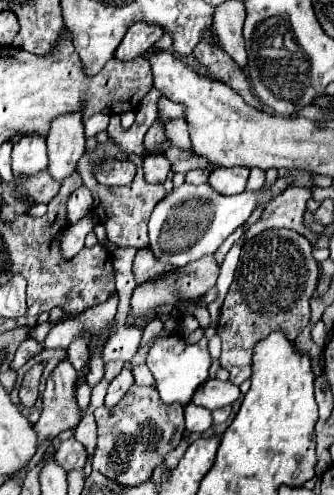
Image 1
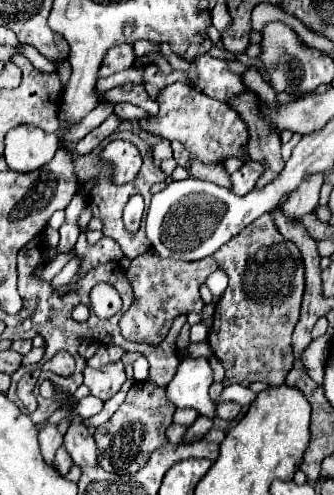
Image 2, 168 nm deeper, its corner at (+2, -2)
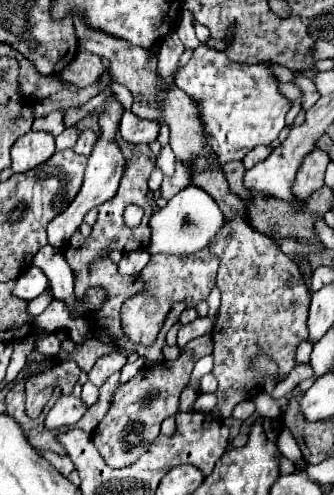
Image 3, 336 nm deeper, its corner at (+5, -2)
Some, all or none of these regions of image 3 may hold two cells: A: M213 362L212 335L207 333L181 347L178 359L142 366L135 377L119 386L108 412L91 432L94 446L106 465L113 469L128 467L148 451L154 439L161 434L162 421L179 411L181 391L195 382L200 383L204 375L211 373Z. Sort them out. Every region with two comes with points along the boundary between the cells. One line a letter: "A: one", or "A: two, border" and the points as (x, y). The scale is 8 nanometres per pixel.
A: two, border (212, 354), (202, 356), (194, 364), (188, 379), (190, 384)

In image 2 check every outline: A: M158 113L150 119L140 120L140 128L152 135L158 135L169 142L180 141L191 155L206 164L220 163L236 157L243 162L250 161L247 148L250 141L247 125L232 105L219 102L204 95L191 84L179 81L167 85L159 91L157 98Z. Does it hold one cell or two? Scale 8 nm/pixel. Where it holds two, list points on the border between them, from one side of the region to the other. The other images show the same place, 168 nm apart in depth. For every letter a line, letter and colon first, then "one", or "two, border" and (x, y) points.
A: one

